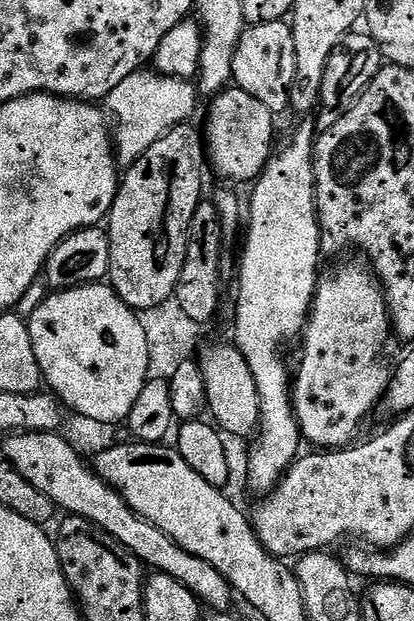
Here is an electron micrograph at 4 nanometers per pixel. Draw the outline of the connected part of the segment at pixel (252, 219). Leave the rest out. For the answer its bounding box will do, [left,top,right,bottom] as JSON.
[232,123,323,494]

